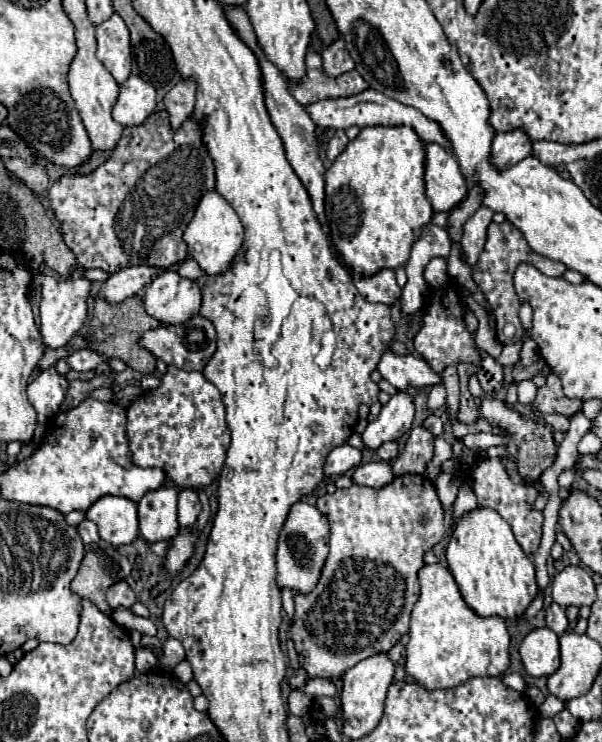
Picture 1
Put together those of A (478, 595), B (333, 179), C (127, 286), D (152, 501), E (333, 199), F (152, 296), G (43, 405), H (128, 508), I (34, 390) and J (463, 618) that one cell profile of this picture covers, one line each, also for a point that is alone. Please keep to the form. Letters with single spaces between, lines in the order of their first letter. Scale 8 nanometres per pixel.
A
B E
C
D
F
G I
H
J

